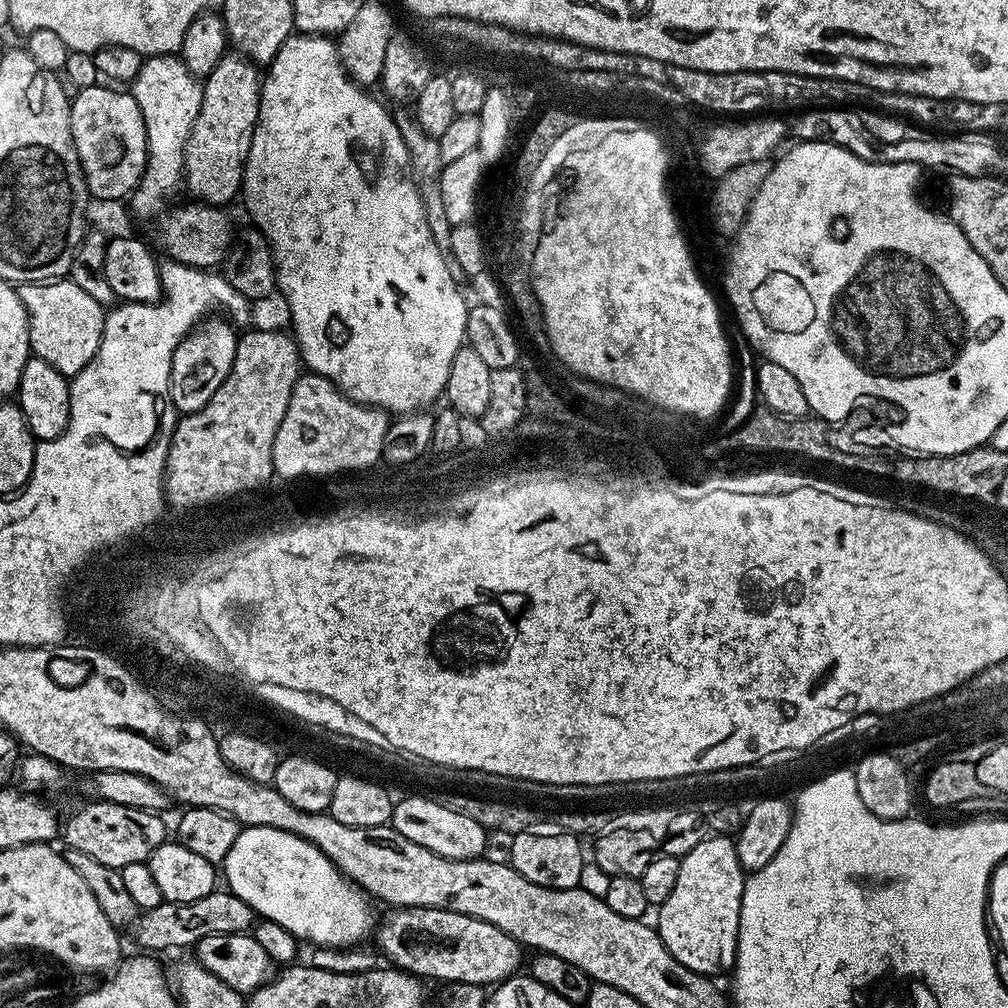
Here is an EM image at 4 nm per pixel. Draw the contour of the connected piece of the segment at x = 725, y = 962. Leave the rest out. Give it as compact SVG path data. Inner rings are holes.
M713 834L682 857L674 891L658 908L662 942L682 966L716 978L719 972L727 973L735 965L745 879L735 843L727 835Z

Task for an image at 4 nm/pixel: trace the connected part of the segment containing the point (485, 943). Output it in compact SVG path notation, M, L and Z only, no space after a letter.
M396 908L389 912L392 913L381 924L379 921L374 941L384 951L389 965L425 981L495 986L517 975L525 963L522 945L506 930L498 930L498 926L482 922L482 918L441 908Z

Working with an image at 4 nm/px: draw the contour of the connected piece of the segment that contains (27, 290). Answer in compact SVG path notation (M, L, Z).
M48 278L44 284L23 285L24 305L28 310L28 346L31 355L42 362L50 362L69 378L77 376L98 354L104 333L103 308L86 289L72 278Z

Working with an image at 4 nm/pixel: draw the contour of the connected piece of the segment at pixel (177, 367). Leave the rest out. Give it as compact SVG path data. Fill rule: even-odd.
M212 314L201 320L174 350L170 366L168 398L177 413L197 412L202 406L206 406L206 402L214 398L214 390L218 390L218 386L226 382L230 366L234 366L238 332L231 319L219 320L218 317L219 315Z

